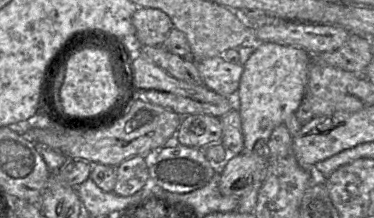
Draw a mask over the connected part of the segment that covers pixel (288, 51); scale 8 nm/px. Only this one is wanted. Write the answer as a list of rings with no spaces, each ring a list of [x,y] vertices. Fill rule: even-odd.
[[[258,42],[258,46],[243,65],[233,108],[239,111],[244,138],[241,153],[256,153],[268,160],[268,141],[275,127],[295,113],[303,101],[312,59],[305,49],[273,42]]]

